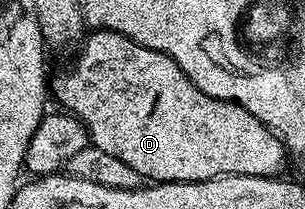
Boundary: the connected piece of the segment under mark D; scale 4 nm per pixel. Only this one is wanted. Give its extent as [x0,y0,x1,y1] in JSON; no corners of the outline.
[56,29,286,183]

